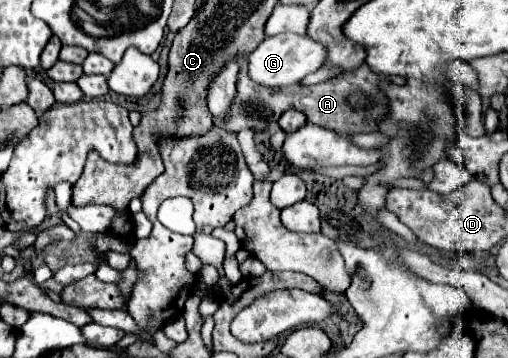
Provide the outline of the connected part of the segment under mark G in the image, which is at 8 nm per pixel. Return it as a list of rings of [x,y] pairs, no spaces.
[[[278,34],[264,38],[262,44],[248,56],[248,76],[264,88],[286,88],[298,84],[310,72],[322,66],[322,44],[298,34]]]

